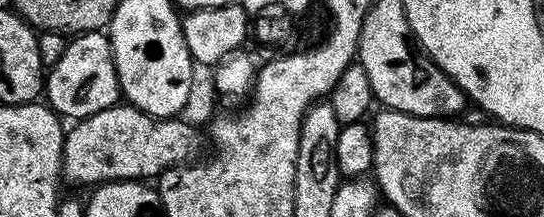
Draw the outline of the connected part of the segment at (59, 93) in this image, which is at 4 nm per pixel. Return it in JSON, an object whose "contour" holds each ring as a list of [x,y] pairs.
{"contour":[[[85,31],[68,42],[65,53],[61,53],[61,61],[46,72],[45,99],[56,115],[68,115],[71,121],[87,119],[93,113],[101,113],[101,109],[109,109],[120,102],[111,41],[103,31]]]}

